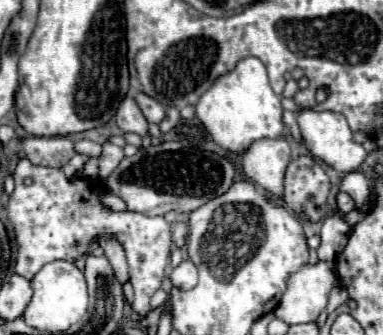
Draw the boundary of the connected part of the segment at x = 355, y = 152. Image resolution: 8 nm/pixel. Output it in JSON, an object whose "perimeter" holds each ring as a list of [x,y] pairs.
{"perimeter":[[[301,110],[297,114],[297,122],[299,122],[299,128],[301,128],[301,136],[303,136],[303,142],[307,146],[307,150],[323,160],[325,164],[329,164],[331,168],[335,168],[337,172],[355,172],[367,158],[367,152],[361,144],[353,142],[353,132],[345,120],[343,114],[337,114],[337,112],[315,112],[315,110]]]}

